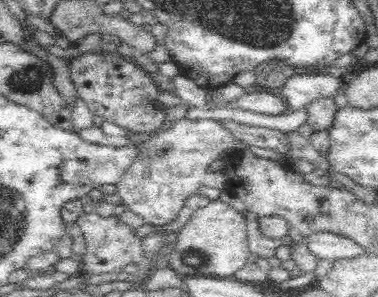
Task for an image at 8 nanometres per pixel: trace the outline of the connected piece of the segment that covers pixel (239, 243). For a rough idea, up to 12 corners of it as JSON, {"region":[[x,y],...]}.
{"region":[[219,198],[177,231],[166,267],[233,278],[251,255],[246,217]]}

